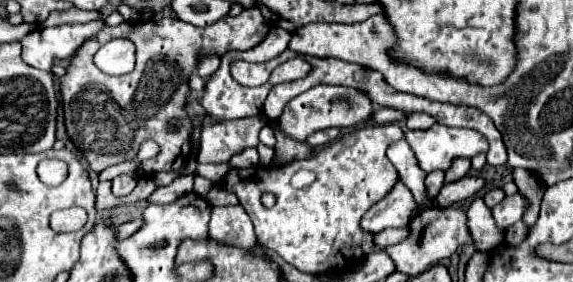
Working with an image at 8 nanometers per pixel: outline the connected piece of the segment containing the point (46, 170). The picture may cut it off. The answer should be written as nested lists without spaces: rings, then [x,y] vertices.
[[[44,159],[37,167],[39,179],[50,186],[60,185],[67,176],[67,164],[57,159]]]

